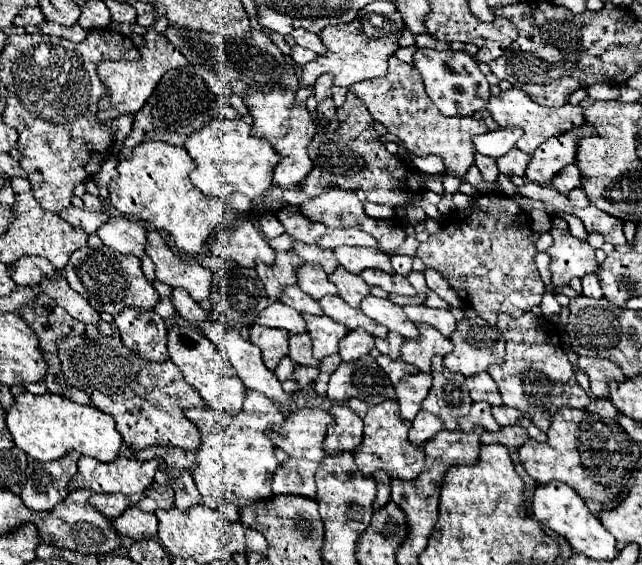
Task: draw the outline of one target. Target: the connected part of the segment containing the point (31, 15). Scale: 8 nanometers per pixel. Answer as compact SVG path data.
M29 8L29 10L23 10L19 16L15 16L13 24L15 24L15 26L27 26L27 24L39 26L43 20L45 20L45 18L43 18L41 8Z

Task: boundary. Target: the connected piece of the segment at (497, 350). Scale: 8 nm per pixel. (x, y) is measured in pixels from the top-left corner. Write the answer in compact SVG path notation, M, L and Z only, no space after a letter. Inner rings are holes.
M463 318L457 324L457 330L451 334L453 352L443 358L443 366L451 372L459 372L463 376L475 376L487 372L491 364L501 364L505 360L505 338L497 326L487 324L483 318Z

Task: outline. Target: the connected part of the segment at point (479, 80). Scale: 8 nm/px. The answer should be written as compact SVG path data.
M417 48L415 52L415 68L421 72L427 96L439 108L443 116L473 116L479 110L485 110L489 104L489 82L485 74L479 70L479 64L467 52L455 50L431 50Z

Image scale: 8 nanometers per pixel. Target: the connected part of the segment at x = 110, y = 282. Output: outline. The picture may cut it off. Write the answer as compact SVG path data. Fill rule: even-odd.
M81 248L71 254L67 266L63 268L63 274L69 282L69 286L85 296L89 304L97 312L107 312L107 314L121 314L125 308L137 308L137 310L153 310L155 304L159 302L157 290L147 282L147 278L141 272L141 260L135 256L123 256L113 252L111 248Z

